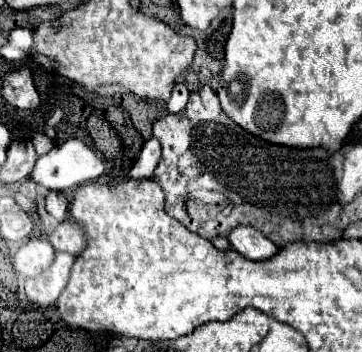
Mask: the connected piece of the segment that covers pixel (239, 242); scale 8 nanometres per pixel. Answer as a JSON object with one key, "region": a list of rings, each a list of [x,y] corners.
{"region":[[[240,225],[236,229],[232,229],[232,233],[228,235],[230,245],[244,257],[252,259],[252,261],[260,261],[260,259],[270,259],[278,247],[264,237],[260,231],[256,231],[254,227],[248,225]]]}

